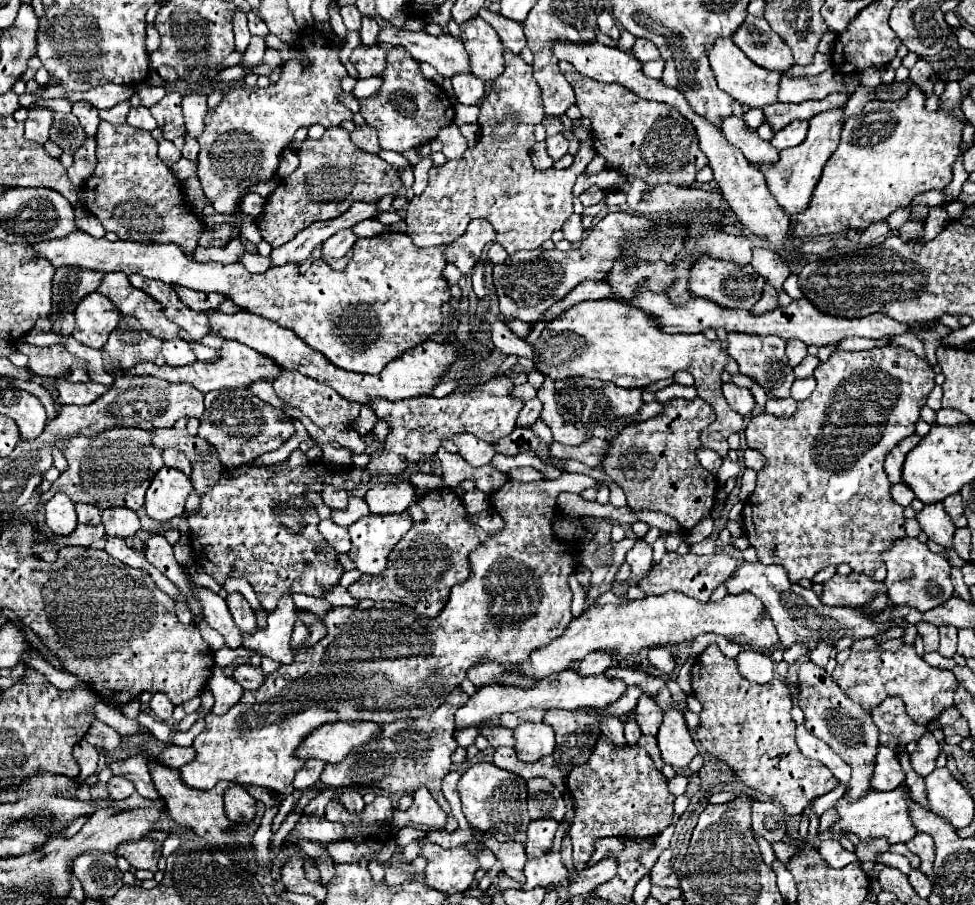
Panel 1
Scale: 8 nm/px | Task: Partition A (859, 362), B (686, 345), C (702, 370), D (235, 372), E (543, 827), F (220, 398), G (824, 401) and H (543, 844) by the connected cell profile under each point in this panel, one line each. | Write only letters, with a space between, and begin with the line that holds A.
A G
B C
D
E H
F

